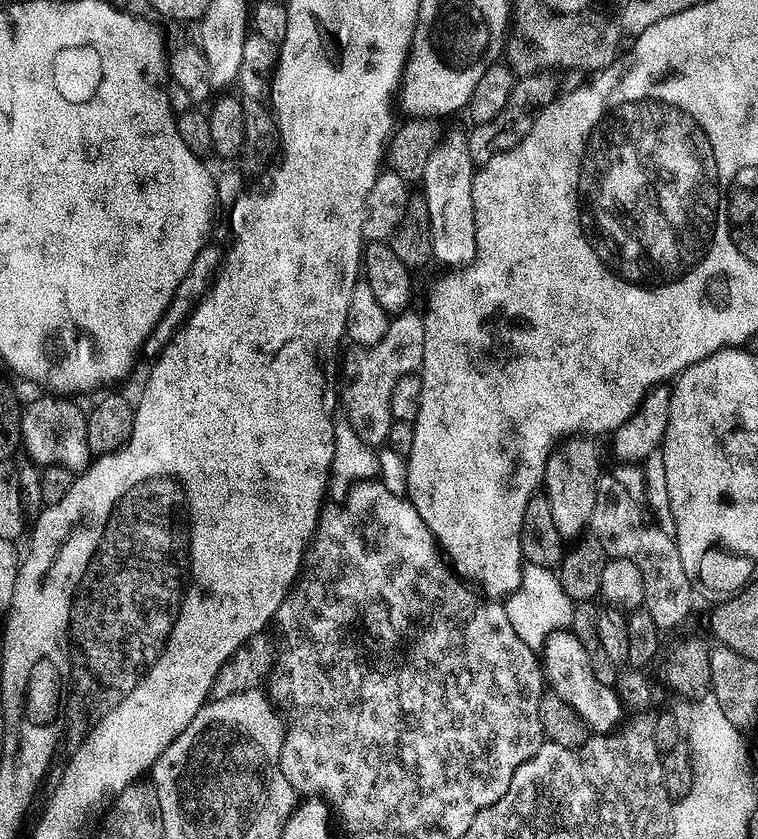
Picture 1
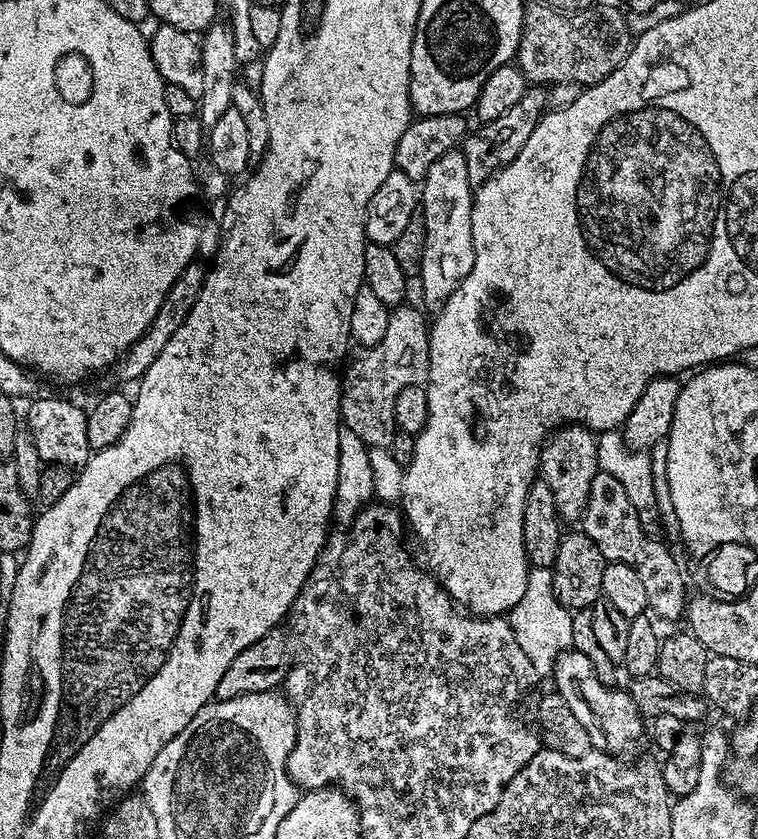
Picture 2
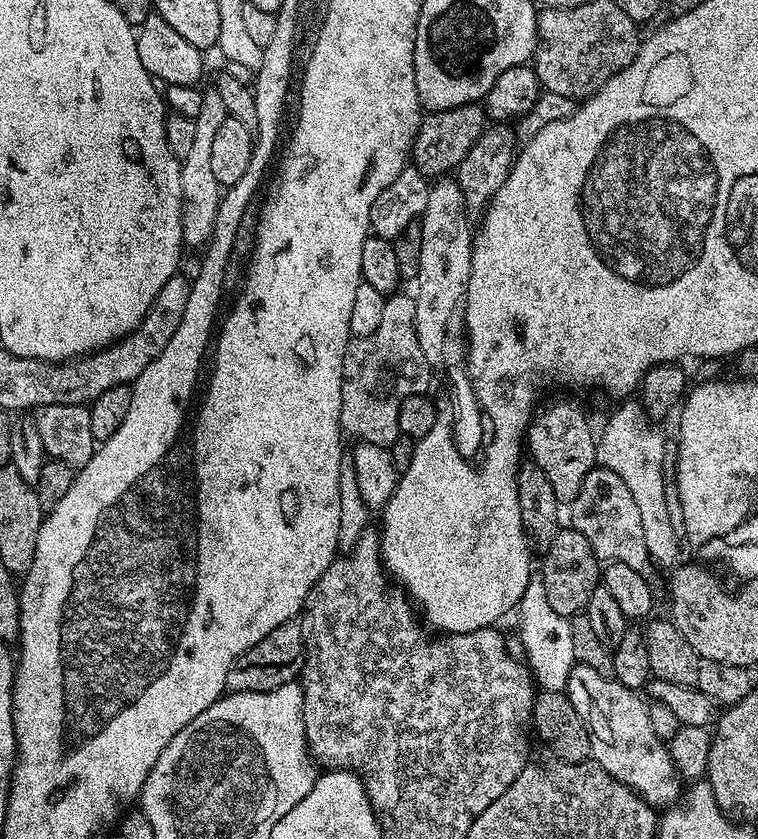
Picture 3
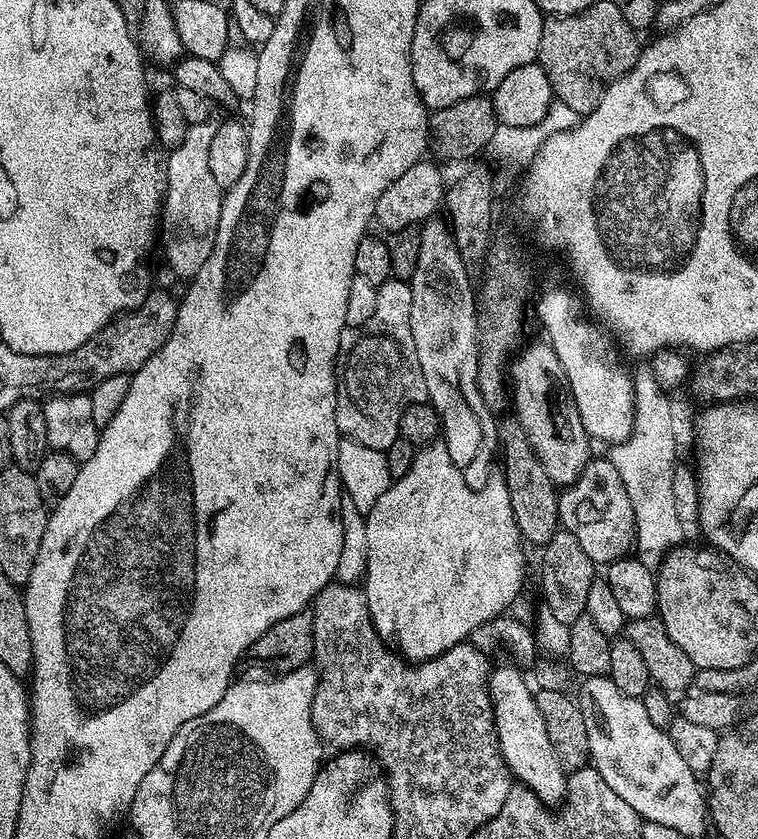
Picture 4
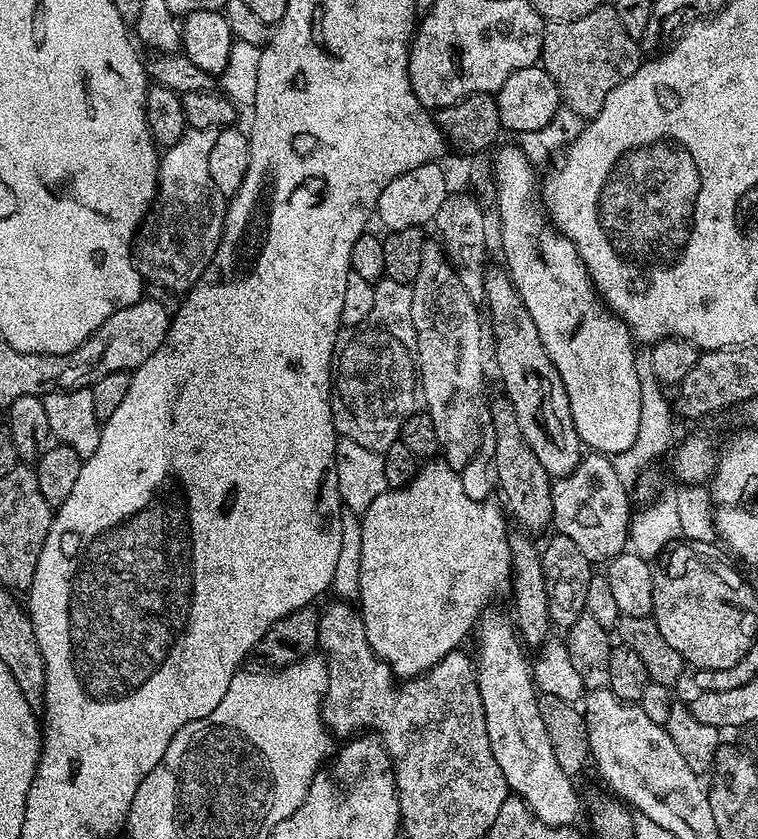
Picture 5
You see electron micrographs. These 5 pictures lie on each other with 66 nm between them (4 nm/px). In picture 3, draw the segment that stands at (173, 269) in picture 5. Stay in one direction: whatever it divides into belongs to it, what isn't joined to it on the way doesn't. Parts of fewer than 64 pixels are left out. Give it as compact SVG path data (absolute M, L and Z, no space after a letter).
M215 90L205 91L202 110L198 110L194 120L194 142L190 151L182 158L180 165L182 198L184 199L184 212L180 216L180 221L184 244L187 247L203 249L212 239L212 231L216 225L216 215L222 199L222 186L218 178L214 178L210 167L210 153L216 131L221 128L222 122L226 122L227 117L226 102L222 102L222 98Z

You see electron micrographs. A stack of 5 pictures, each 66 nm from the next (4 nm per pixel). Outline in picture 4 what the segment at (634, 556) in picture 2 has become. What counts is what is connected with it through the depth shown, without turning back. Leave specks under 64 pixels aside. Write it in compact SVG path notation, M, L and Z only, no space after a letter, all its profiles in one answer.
M593 458L582 470L582 474L571 486L559 493L560 497L560 522L563 531L574 534L582 550L586 550L586 558L590 558L597 566L607 566L614 560L625 559L633 551L636 543L636 526L634 507L630 504L630 497L626 494L622 479L618 471L607 458Z

